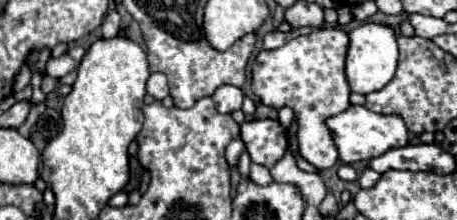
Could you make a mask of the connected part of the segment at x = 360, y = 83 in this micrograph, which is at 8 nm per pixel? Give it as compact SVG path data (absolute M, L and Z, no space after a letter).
M363 24L349 32L349 52L347 52L347 66L345 76L349 82L351 92L369 94L381 90L397 70L397 36L389 26L383 24Z

